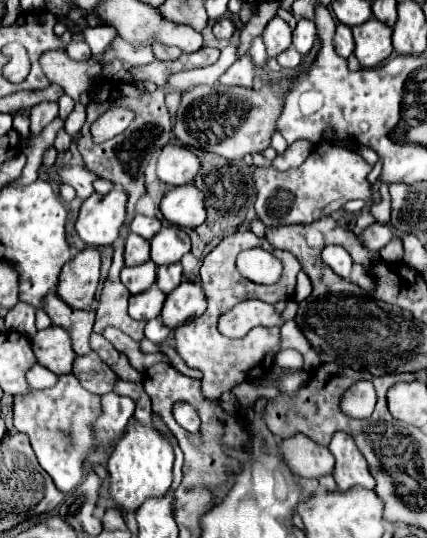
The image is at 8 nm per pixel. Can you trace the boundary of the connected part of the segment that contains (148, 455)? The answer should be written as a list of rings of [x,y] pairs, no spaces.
[[[134,418],[126,426],[126,434],[118,440],[108,458],[110,496],[124,512],[136,512],[148,498],[162,498],[172,484],[174,452],[172,446],[152,428],[138,424]]]

